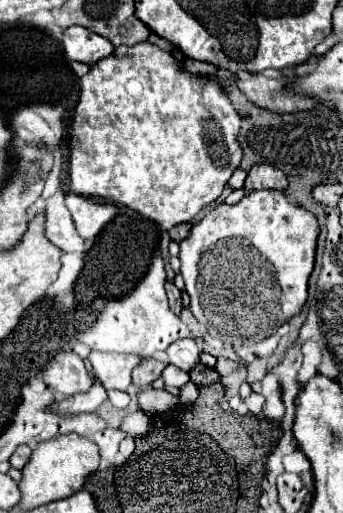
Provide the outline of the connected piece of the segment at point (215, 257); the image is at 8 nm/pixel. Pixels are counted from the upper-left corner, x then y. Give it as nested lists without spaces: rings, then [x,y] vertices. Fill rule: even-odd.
[[[263,189],[247,193],[235,205],[219,203],[199,223],[195,223],[189,237],[179,243],[181,275],[185,279],[185,291],[191,297],[189,309],[193,317],[207,327],[211,337],[233,347],[249,341],[263,341],[273,335],[283,323],[295,317],[307,301],[307,283],[315,265],[317,237],[317,217],[305,207],[289,201],[283,191]]]

